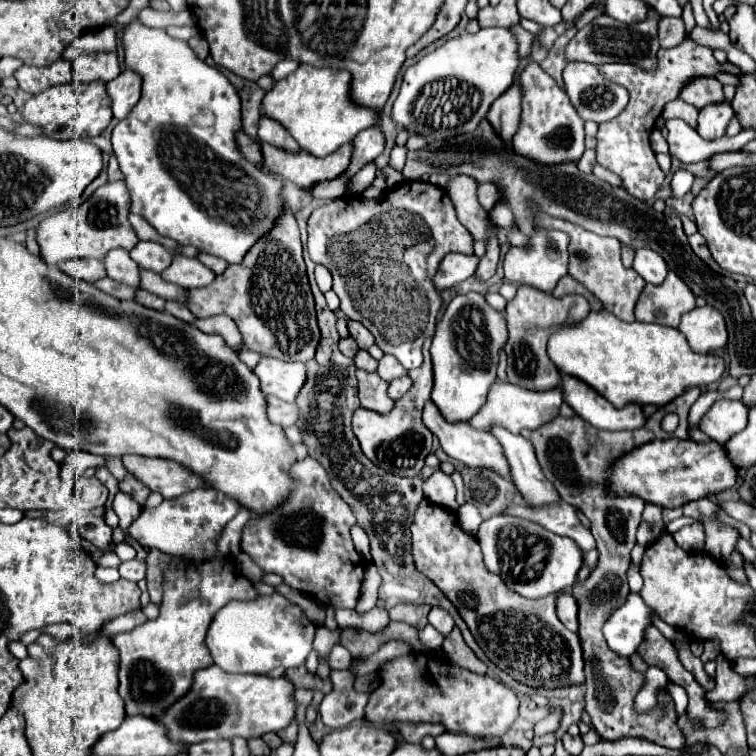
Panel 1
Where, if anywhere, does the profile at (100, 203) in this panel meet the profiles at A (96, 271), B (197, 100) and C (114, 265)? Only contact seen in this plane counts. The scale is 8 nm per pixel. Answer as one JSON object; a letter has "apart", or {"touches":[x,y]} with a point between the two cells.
{"A":{"touches":[81,257]},"B":{"touches":[129,193]},"C":{"touches":[114,248]}}

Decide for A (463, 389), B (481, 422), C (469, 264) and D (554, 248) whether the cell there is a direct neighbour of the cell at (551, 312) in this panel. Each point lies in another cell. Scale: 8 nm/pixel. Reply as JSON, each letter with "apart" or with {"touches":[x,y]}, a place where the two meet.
{"A":{"touches":[507,329]},"B":{"touches":[532,390]},"C":"apart","D":{"touches":[535,288]}}

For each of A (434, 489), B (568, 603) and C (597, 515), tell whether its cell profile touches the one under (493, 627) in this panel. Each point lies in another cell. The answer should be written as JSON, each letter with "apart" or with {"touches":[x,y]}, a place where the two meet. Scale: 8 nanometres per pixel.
{"A":{"touches":[439,504]},"B":{"touches":[555,610]},"C":{"touches":[581,649]}}

